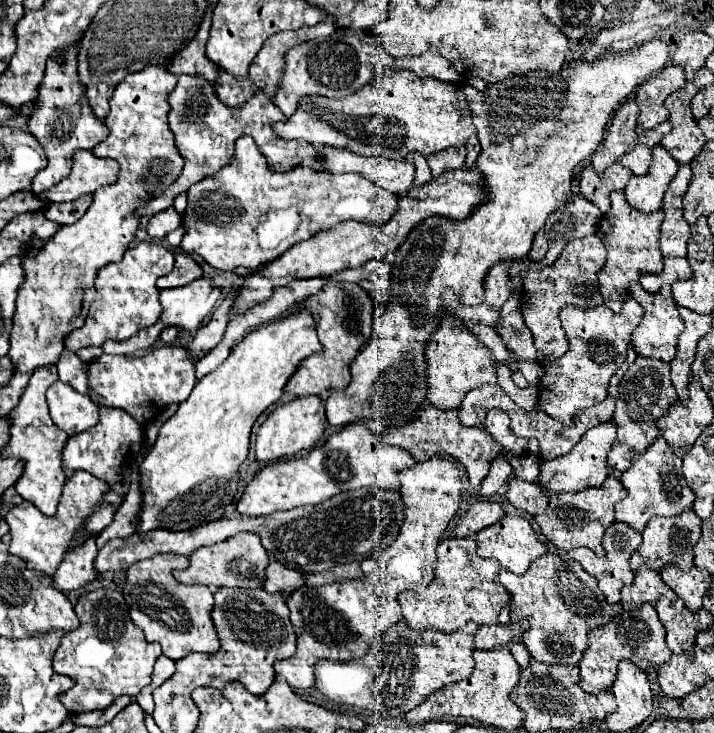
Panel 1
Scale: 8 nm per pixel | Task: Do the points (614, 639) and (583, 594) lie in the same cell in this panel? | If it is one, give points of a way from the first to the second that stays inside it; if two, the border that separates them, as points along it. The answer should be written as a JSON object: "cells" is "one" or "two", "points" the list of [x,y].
{"cells":"two","points":[[578,666],[584,652],[587,650],[589,633],[593,629],[610,623],[611,619],[623,609]]}

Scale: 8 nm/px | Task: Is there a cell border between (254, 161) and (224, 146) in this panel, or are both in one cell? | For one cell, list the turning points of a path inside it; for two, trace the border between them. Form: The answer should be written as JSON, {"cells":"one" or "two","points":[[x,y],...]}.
{"cells":"two","points":[[215,173],[233,160],[236,140],[244,136],[251,136],[255,140],[256,146],[267,160],[269,169],[280,173]]}

